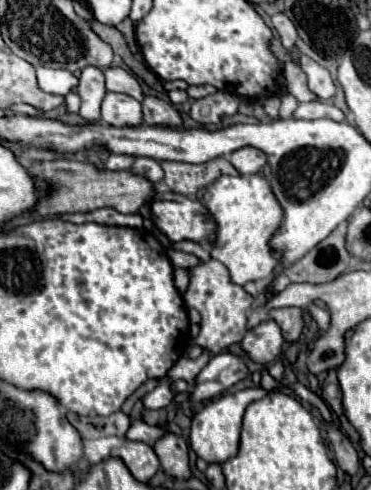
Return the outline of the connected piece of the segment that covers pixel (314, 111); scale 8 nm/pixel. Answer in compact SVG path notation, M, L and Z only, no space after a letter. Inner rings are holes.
M313 101L313 103L299 103L299 107L293 113L295 119L321 119L329 117L333 121L343 121L345 113L335 107L333 103L323 103L323 101Z

